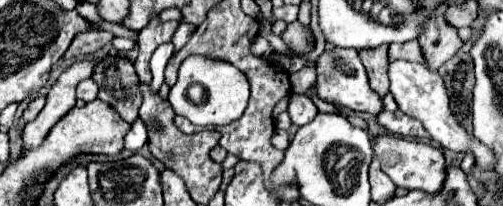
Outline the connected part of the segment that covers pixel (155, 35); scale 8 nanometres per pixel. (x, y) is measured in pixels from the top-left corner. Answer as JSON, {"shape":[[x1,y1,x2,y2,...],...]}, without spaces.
{"shape":[[152,16,152,22,140,32,140,36,138,36,140,54,138,54,138,60,134,62,134,66,136,66,136,72,138,72,142,84,150,84,150,80,152,80,150,66,148,66,152,52,156,50,158,44,172,40,178,26,177,21,160,22,158,16]]}

